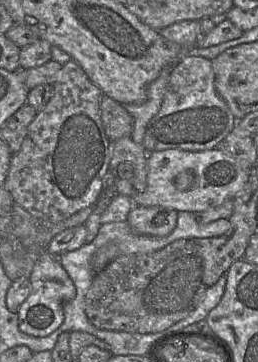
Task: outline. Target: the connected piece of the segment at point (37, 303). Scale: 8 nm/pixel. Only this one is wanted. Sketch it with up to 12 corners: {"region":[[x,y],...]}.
{"region":[[45,252],[17,311],[19,329],[45,337],[64,321],[76,288]]}

